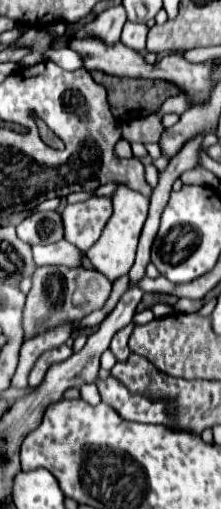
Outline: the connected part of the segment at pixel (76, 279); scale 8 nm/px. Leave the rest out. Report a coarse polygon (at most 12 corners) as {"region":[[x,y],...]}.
{"region":[[41,266],[23,310],[25,338],[105,306],[97,270]]}

